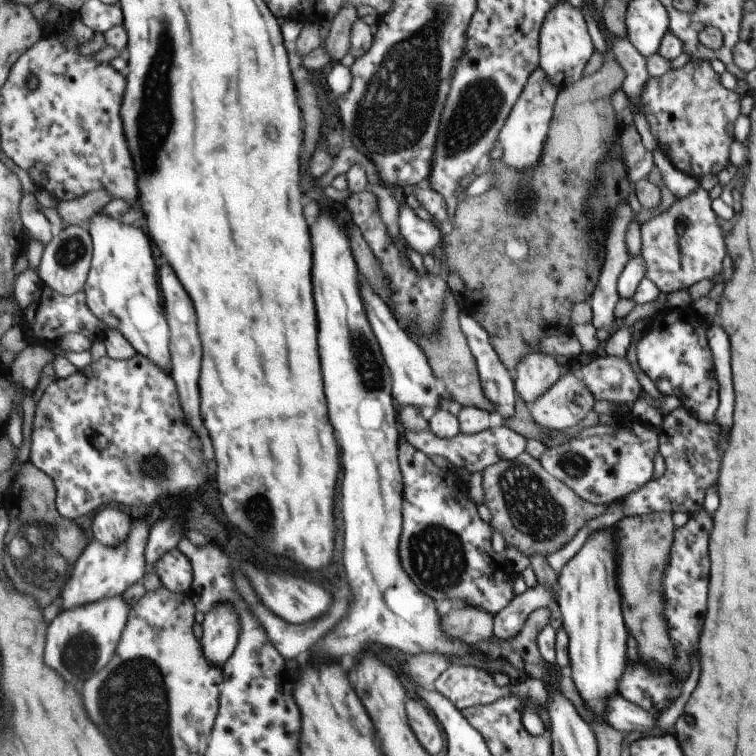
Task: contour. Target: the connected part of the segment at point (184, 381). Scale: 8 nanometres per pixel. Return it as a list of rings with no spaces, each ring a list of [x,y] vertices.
[[[165,262],[161,266],[161,290],[165,296],[165,310],[167,310],[167,320],[171,326],[171,352],[173,352],[173,366],[175,366],[173,376],[175,376],[175,382],[179,384],[179,392],[181,392],[181,400],[183,400],[183,410],[187,412],[187,420],[195,428],[195,432],[199,432],[205,426],[203,416],[201,416],[201,394],[199,394],[203,344],[201,344],[201,336],[199,336],[195,304],[193,304],[189,292],[185,290],[185,286],[181,284],[181,280],[177,280],[177,274],[173,274],[173,272],[175,270],[171,270],[169,262]]]

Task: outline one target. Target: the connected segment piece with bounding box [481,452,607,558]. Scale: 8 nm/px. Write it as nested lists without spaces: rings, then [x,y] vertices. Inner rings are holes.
[[[521,452],[515,460],[497,462],[481,472],[483,506],[489,510],[491,528],[501,534],[507,546],[517,548],[527,558],[549,556],[565,548],[575,534],[593,518],[605,514],[607,506],[593,506],[579,498],[567,484],[551,476],[543,464]]]

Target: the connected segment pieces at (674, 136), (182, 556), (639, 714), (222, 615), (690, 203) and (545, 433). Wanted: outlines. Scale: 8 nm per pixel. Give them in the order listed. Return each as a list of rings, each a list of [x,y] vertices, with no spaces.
[[[691,58],[679,70],[667,70],[659,78],[649,78],[641,96],[643,116],[651,128],[651,134],[659,142],[659,150],[665,152],[669,162],[683,174],[699,180],[705,174],[717,174],[729,166],[729,146],[735,114],[739,116],[739,96],[735,90],[721,86],[709,62]]]
[[[179,548],[165,554],[157,562],[155,572],[161,578],[161,584],[177,594],[189,594],[191,586],[195,584],[195,566],[191,558]]]
[[[615,696],[607,704],[607,716],[601,716],[613,730],[627,734],[627,732],[643,732],[649,734],[655,726],[655,718],[641,710],[639,706],[627,702],[623,696]]]
[[[219,604],[211,614],[205,614],[203,620],[203,652],[207,660],[223,668],[237,652],[241,640],[241,618],[231,604]]]
[[[697,188],[675,202],[661,214],[639,226],[641,230],[641,260],[645,278],[651,280],[661,294],[687,290],[701,280],[719,280],[721,260],[725,256],[723,232],[717,226],[717,216],[711,212],[709,192]]]
[[[517,392],[515,394],[515,408],[513,408],[513,416],[511,418],[501,418],[497,412],[489,412],[489,428],[509,428],[515,434],[523,436],[525,440],[537,440],[541,444],[545,444],[551,438],[551,430],[541,428],[539,424],[535,424],[535,420],[529,414],[529,406],[525,406],[525,402],[521,400],[521,396]]]

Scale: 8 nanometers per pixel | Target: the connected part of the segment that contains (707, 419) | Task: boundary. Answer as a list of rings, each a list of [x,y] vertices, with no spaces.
[[[673,308],[657,310],[647,320],[645,336],[637,342],[637,360],[639,360],[639,368],[645,372],[645,376],[649,376],[653,386],[659,390],[661,398],[663,396],[677,396],[681,406],[685,410],[691,410],[703,424],[713,422],[713,414],[715,414],[715,408],[717,408],[717,380],[715,380],[715,374],[713,374],[711,352],[709,352],[707,340],[705,340],[705,328],[701,328],[697,324],[697,320],[693,320],[693,318],[683,320],[683,316],[673,312]]]

